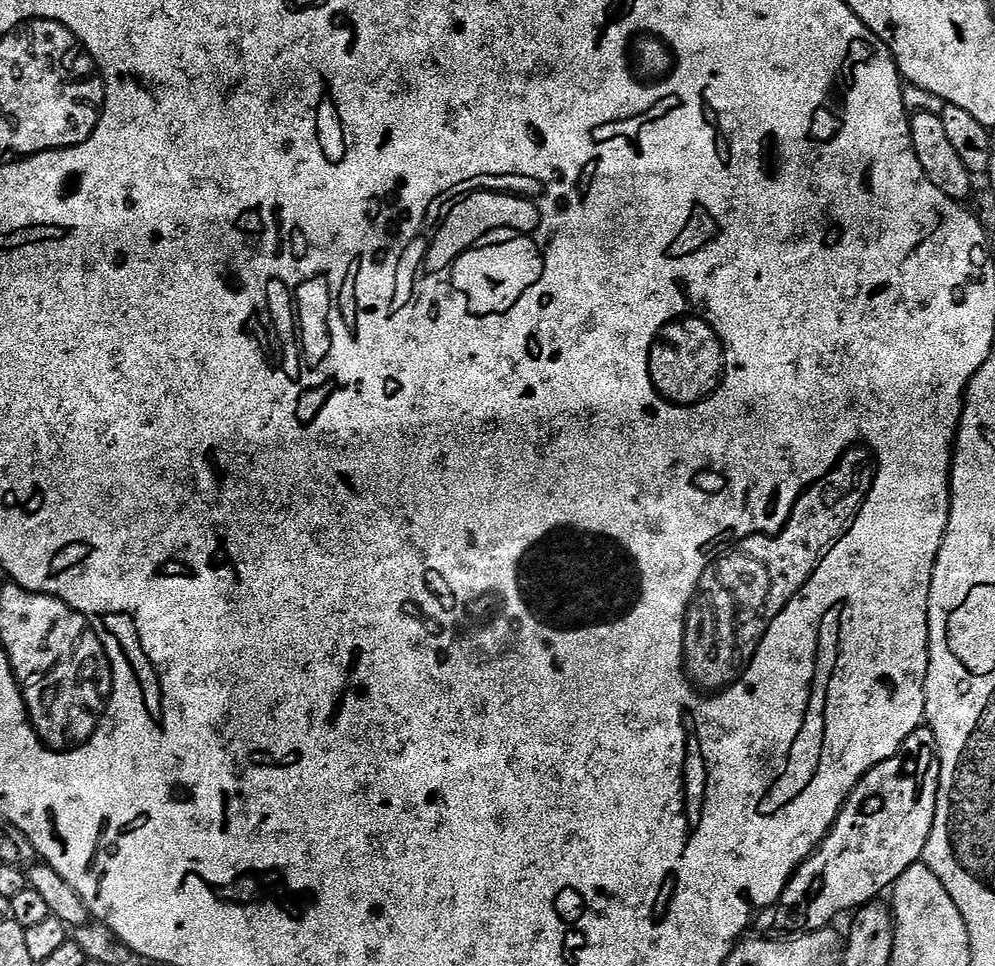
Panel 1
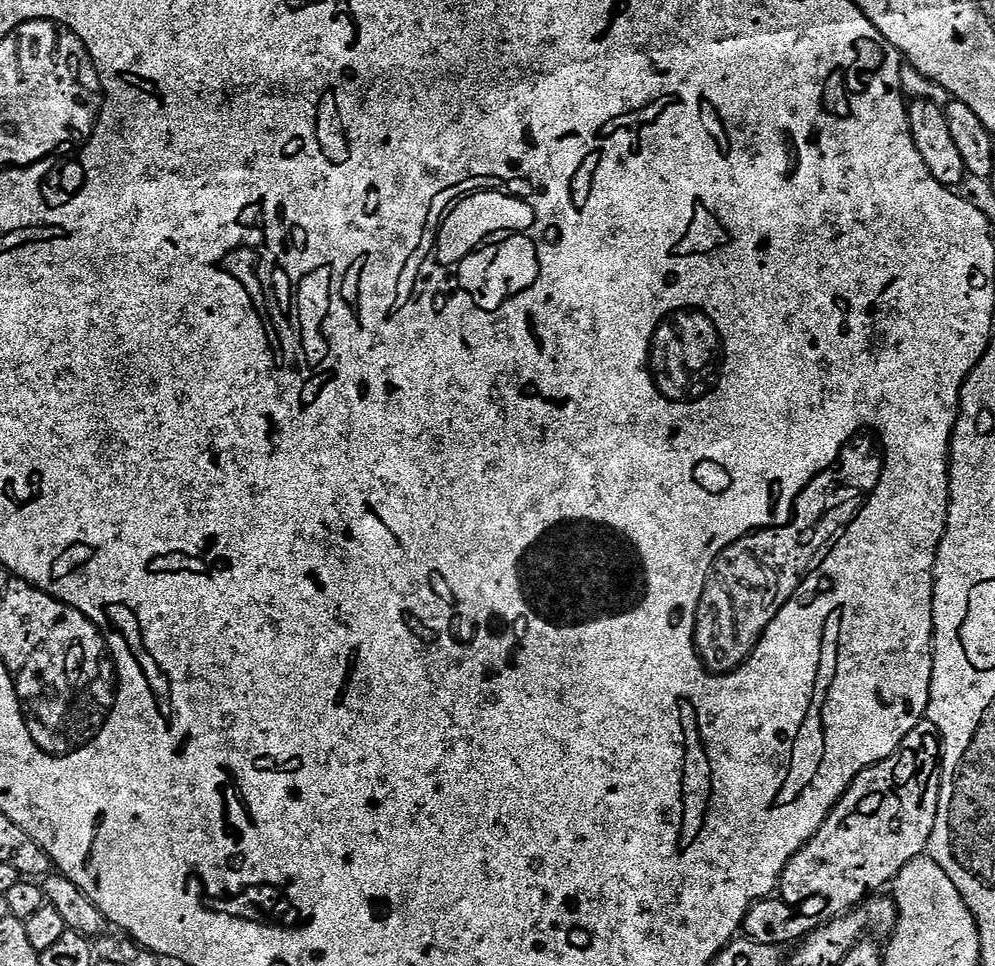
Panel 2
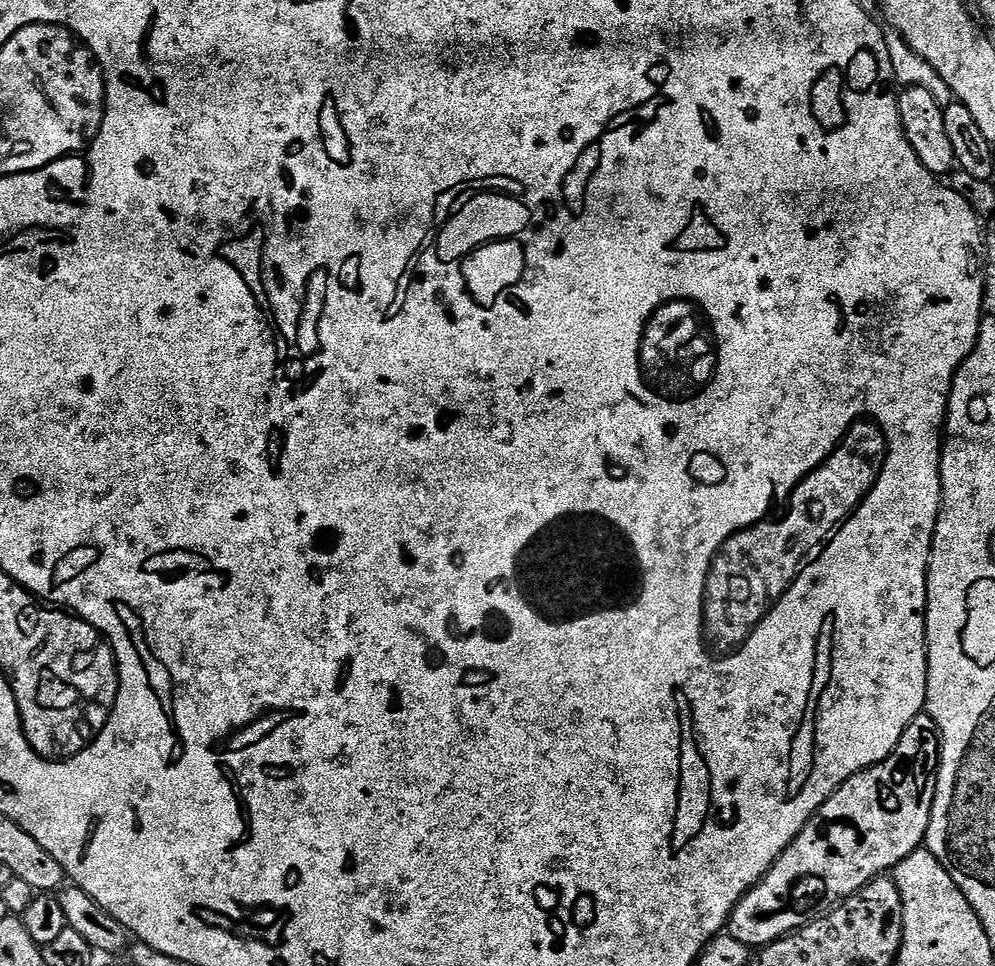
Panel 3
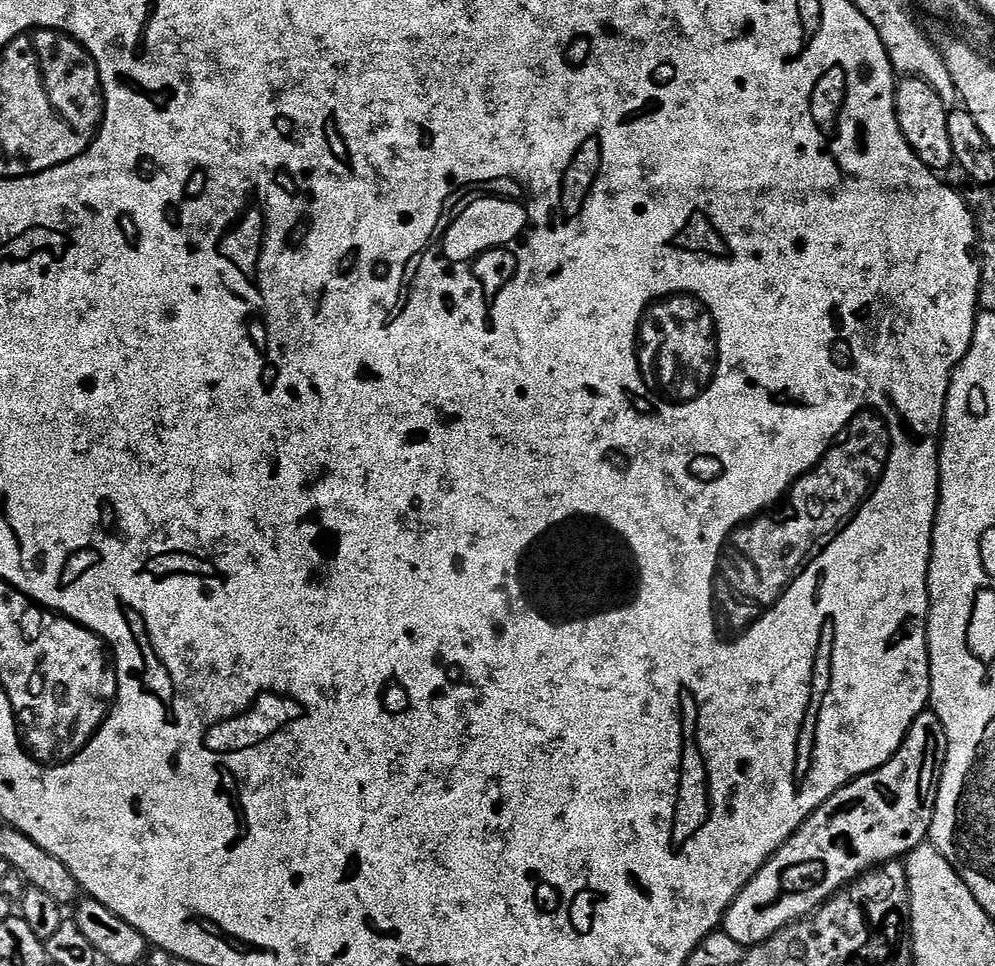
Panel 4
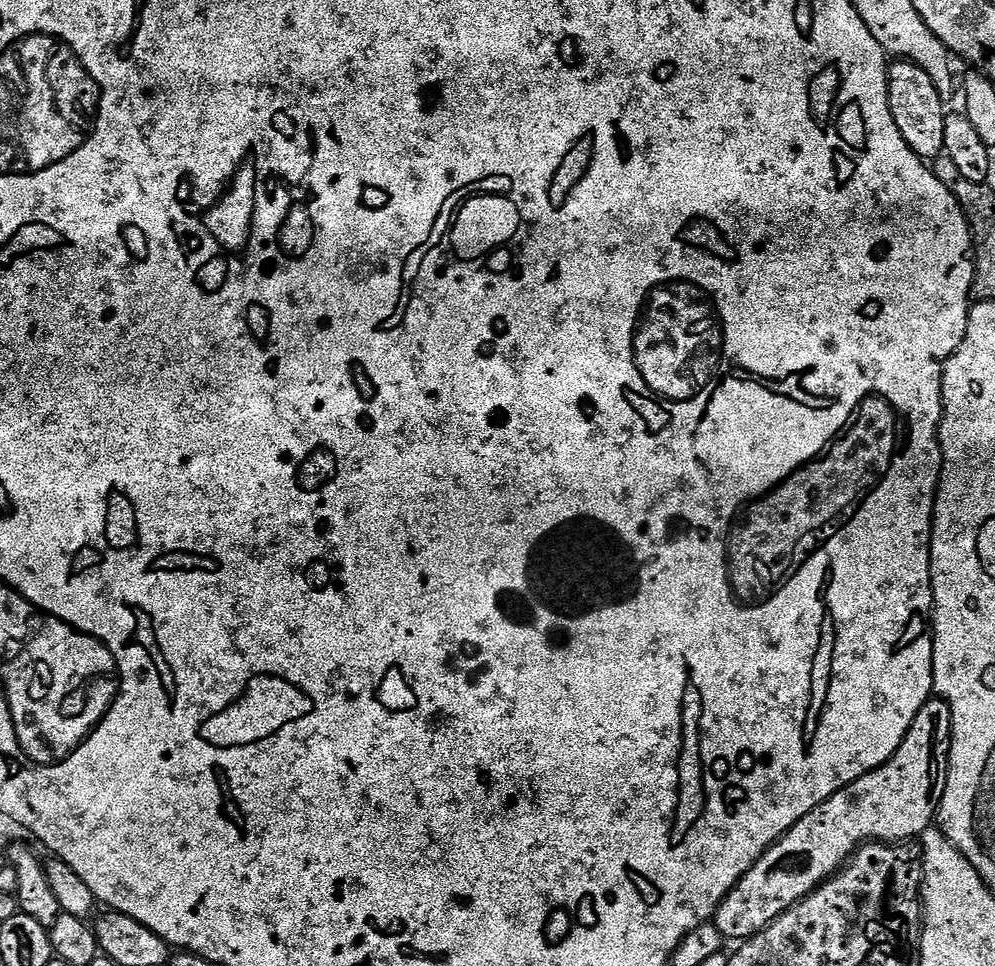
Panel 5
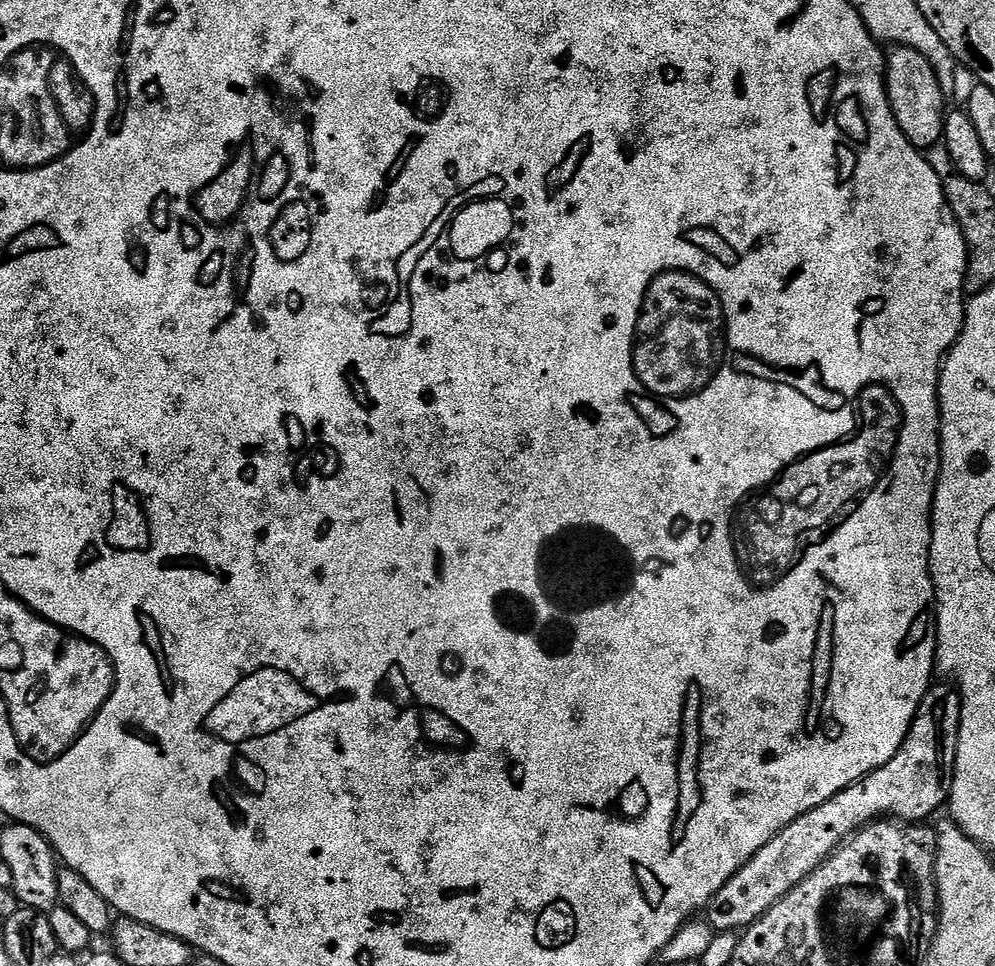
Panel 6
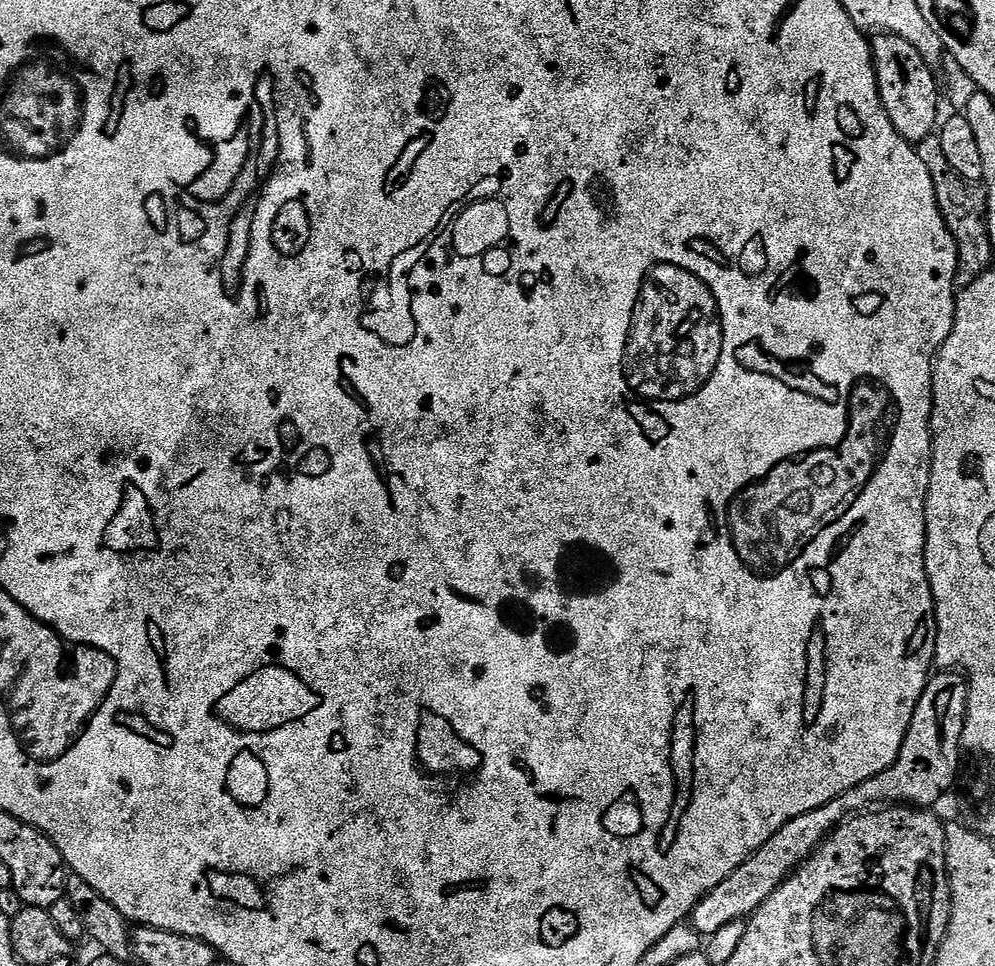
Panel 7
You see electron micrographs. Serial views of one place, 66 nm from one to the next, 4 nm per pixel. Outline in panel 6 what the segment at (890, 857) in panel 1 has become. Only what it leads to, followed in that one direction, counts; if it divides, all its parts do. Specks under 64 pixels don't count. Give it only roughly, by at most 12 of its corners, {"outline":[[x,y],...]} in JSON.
{"outline":[[929,687],[898,754],[790,822],[710,898],[746,930],[864,825],[952,789],[960,694]]}

